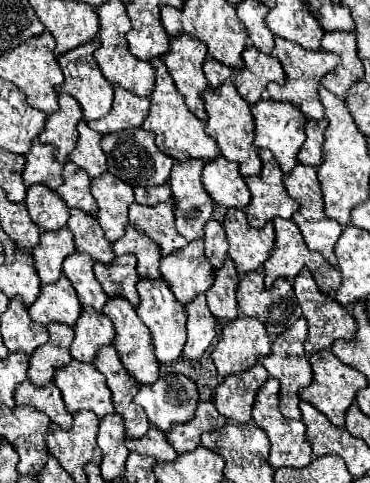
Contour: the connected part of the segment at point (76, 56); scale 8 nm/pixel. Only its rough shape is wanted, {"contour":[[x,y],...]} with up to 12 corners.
{"contour":[[92,39],[58,63],[82,119],[106,117],[114,89],[102,75]]}

